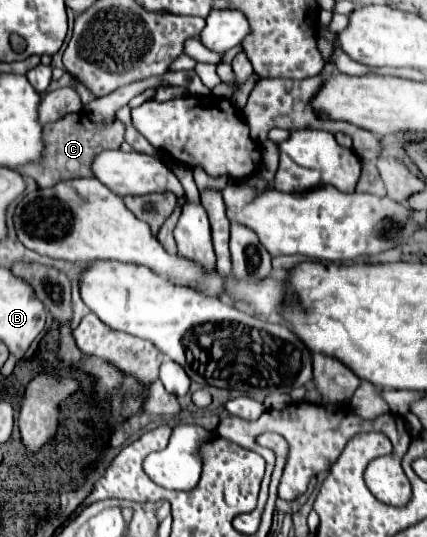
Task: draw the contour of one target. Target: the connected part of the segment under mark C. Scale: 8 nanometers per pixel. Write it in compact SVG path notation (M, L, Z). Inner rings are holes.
M68 113L60 117L54 123L48 123L44 127L46 137L46 153L44 161L40 165L26 165L18 169L22 175L30 175L36 179L36 183L44 189L50 185L56 185L64 179L76 179L76 177L92 177L92 163L94 157L106 149L120 149L124 141L124 123L120 119L114 119L112 123L94 123L86 113Z

